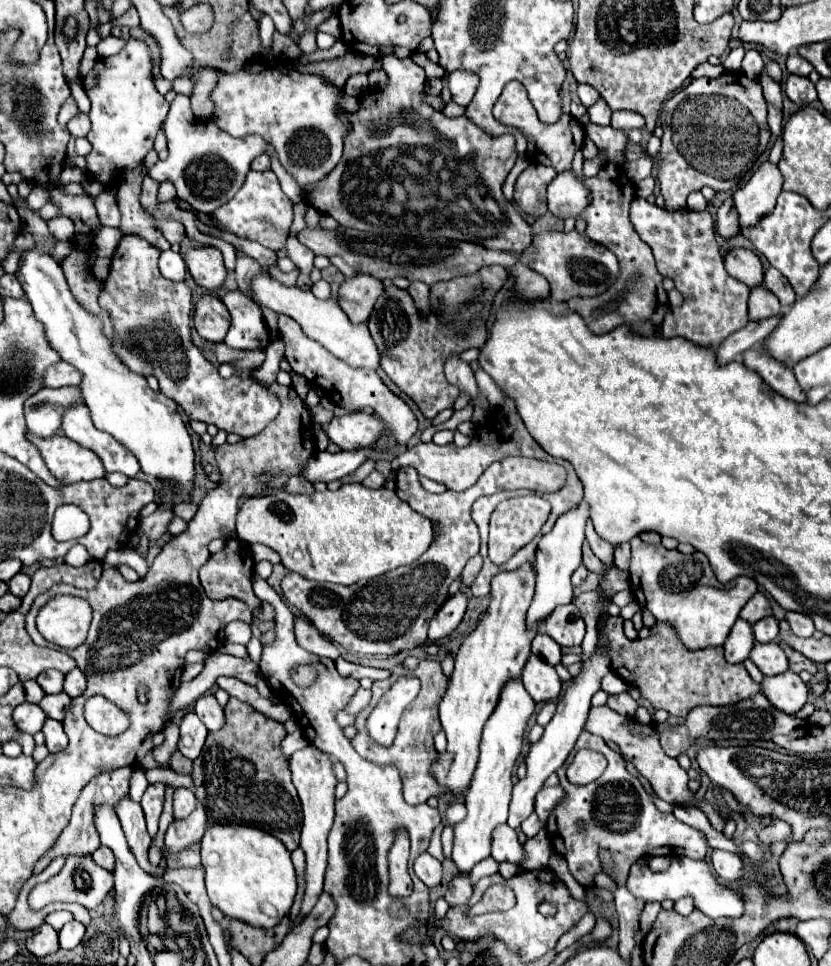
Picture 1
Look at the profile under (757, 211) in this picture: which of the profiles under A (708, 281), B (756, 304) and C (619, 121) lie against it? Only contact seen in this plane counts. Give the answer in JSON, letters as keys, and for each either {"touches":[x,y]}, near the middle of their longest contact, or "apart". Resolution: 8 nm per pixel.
{"A":"apart","B":"apart","C":"apart"}

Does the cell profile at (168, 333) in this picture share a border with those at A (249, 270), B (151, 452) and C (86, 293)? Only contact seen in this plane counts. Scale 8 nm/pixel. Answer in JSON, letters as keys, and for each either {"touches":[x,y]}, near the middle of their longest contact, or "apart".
{"A":"apart","B":{"touches":[124,363]},"C":{"touches":[106,311]}}

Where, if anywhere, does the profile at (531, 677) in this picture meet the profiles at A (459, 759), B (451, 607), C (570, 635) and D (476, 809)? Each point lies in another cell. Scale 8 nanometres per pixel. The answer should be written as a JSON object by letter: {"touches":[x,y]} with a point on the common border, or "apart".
{"A":{"touches":[524,665]},"B":"apart","C":"apart","D":{"touches":[527,691]}}

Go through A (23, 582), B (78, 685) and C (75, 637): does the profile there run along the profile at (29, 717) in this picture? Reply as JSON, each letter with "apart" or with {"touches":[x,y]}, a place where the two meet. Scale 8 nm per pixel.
{"A":"apart","B":"apart","C":"apart"}

